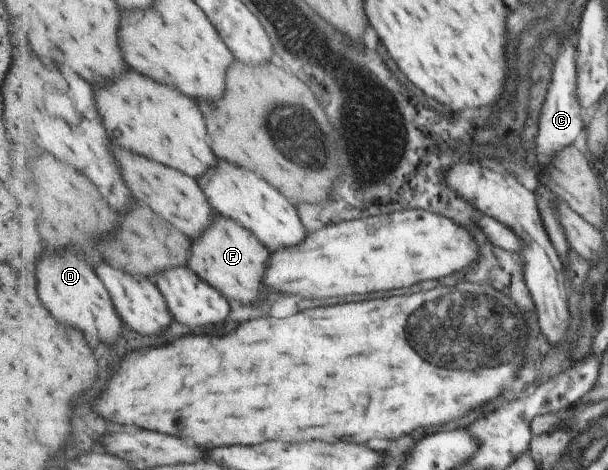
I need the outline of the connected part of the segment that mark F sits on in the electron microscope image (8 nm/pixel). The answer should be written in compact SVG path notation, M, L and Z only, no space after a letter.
M218 214L218 220L214 220L205 234L192 240L191 244L188 266L202 280L217 288L230 302L236 299L250 304L258 300L272 252L250 230L236 220Z

